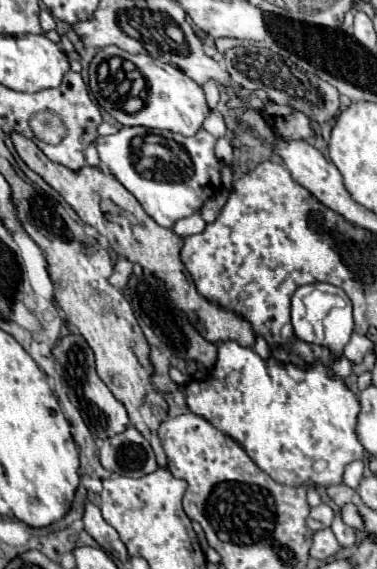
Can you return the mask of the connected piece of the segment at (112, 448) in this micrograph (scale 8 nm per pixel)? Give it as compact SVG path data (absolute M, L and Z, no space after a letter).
M133 426L117 436L107 438L99 456L105 470L121 476L141 478L159 468L149 442Z

